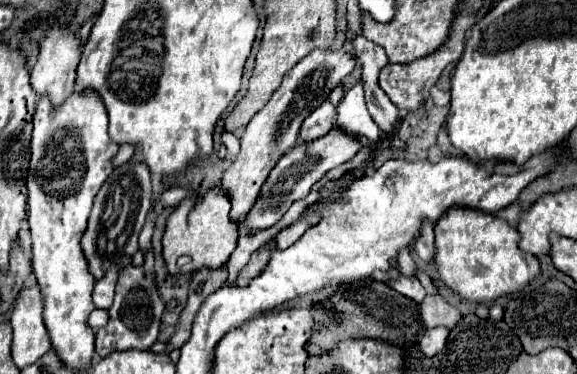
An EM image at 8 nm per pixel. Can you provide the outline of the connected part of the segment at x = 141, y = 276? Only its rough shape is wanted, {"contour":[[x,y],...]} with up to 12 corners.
{"contour":[[143,266],[119,276],[97,356],[149,350],[165,302]]}

